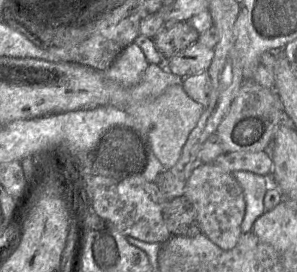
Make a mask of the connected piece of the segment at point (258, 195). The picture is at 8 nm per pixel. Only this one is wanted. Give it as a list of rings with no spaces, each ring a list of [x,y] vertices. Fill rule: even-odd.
[[[243,170],[235,171],[232,175],[244,192],[246,207],[241,230],[248,233],[252,231],[255,220],[266,212],[263,202],[267,191],[265,176]]]

